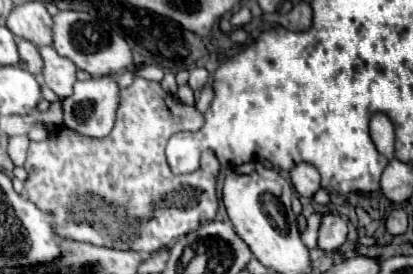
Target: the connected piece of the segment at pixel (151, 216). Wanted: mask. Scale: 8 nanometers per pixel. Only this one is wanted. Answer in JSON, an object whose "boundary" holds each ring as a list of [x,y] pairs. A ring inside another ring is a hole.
{"boundary":[[[136,76],[134,82],[120,92],[120,112],[112,132],[106,138],[96,140],[62,126],[56,128],[46,140],[30,142],[24,164],[24,170],[28,172],[24,190],[30,202],[52,214],[52,224],[64,238],[82,238],[84,242],[92,242],[90,236],[86,236],[86,230],[92,228],[108,238],[136,236],[140,230],[140,236],[126,246],[138,252],[156,252],[176,238],[192,232],[202,222],[214,220],[218,210],[216,182],[220,164],[216,154],[208,150],[202,155],[200,170],[192,174],[172,174],[164,156],[168,138],[176,134],[178,128],[200,130],[204,126],[204,114],[198,112],[196,106],[182,104],[174,94],[164,92],[160,82],[152,82],[140,76]],[[104,198],[108,198],[112,204]],[[120,204],[126,206],[140,224],[132,220],[126,208]],[[70,222],[76,222],[76,226],[68,226]]]}

